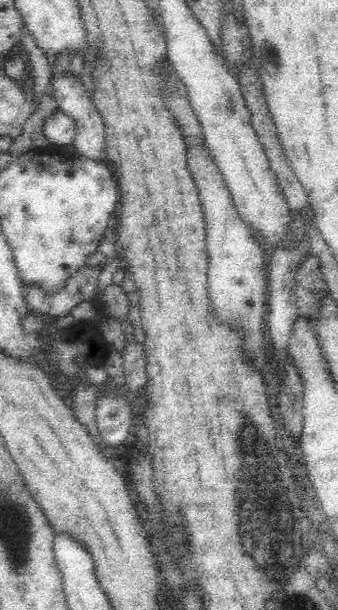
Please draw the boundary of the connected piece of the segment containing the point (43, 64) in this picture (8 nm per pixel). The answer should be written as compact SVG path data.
M24 24L21 26L21 30L23 30L23 34L21 34L19 42L22 45L24 53L29 57L31 76L33 76L33 85L29 98L37 104L45 94L49 80L51 80L52 63L43 56L43 52L39 48L35 48L35 42L29 36L29 32L25 30Z

